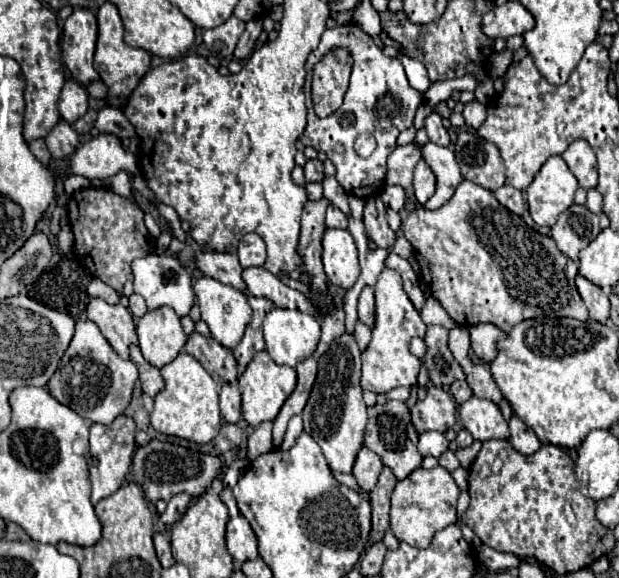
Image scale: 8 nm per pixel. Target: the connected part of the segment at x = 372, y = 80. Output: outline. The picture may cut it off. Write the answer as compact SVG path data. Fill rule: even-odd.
M351 22L347 26L327 28L321 36L319 46L307 58L305 70L307 70L305 94L307 94L309 116L307 116L307 128L301 136L301 142L305 146L313 146L315 150L323 150L327 154L327 158L337 168L335 178L339 180L339 184L343 186L343 190L347 194L353 194L357 198L367 198L373 190L379 190L383 186L387 156L397 148L397 136L405 128L413 126L415 112L423 104L423 94L409 86L401 60L383 56L381 48L373 42L373 38L355 22ZM337 46L347 48L355 60L353 72L351 72L351 86L349 86L349 90L345 94L345 102L339 110L335 110L331 116L327 116L323 120L315 120L315 112L313 112L311 96L309 96L311 66L317 60L321 60L323 54L327 54L331 48L337 48ZM385 94L387 94L387 102L381 104ZM361 134L373 134L373 138L377 140L377 150L373 152L371 162L367 158L357 156L357 152L355 152L355 140Z

